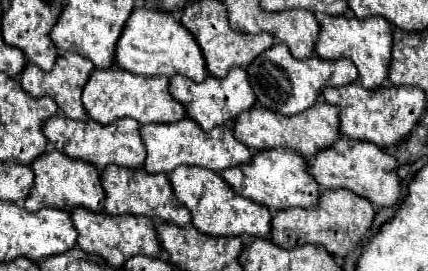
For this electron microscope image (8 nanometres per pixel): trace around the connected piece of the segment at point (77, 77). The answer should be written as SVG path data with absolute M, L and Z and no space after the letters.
M65 52L65 54L59 56L57 64L49 72L37 68L35 64L27 64L25 72L21 74L21 86L33 98L51 96L59 104L59 108L65 112L65 116L69 116L73 120L89 120L89 114L87 114L87 110L85 110L85 106L81 102L81 92L83 92L83 86L87 84L93 70L95 70L95 66L89 60L85 60L85 58L81 58L81 56L73 54L73 52Z

